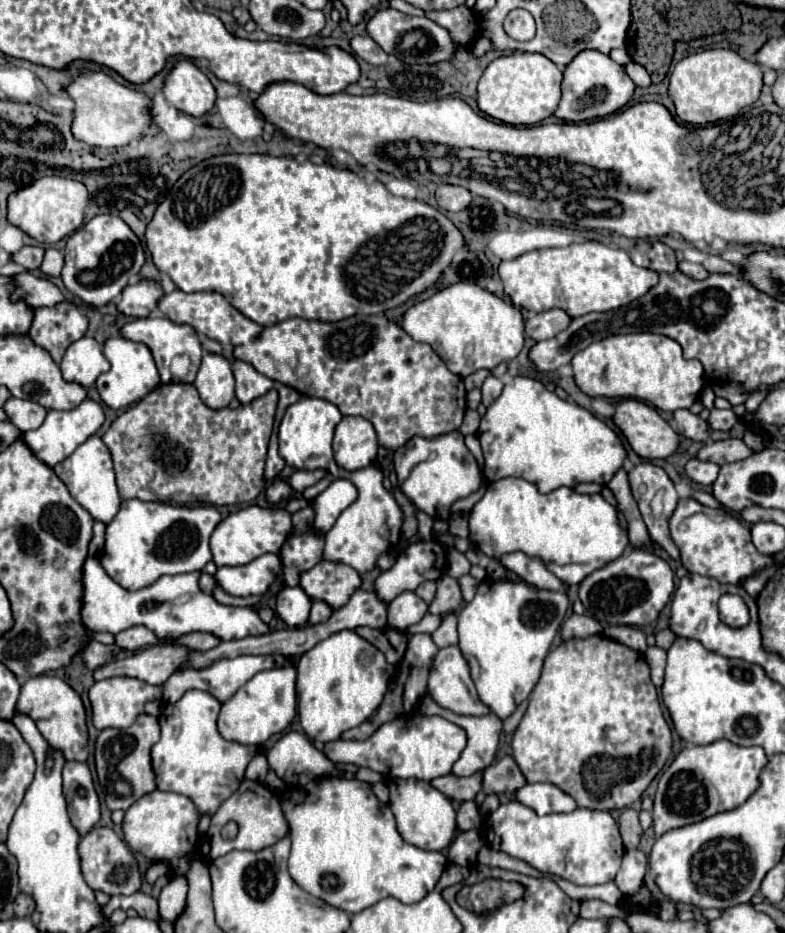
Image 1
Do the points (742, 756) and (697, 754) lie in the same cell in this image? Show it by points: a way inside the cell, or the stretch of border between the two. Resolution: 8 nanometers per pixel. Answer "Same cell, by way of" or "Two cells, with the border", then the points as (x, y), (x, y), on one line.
Same cell, by way of (718, 766), (703, 767)

